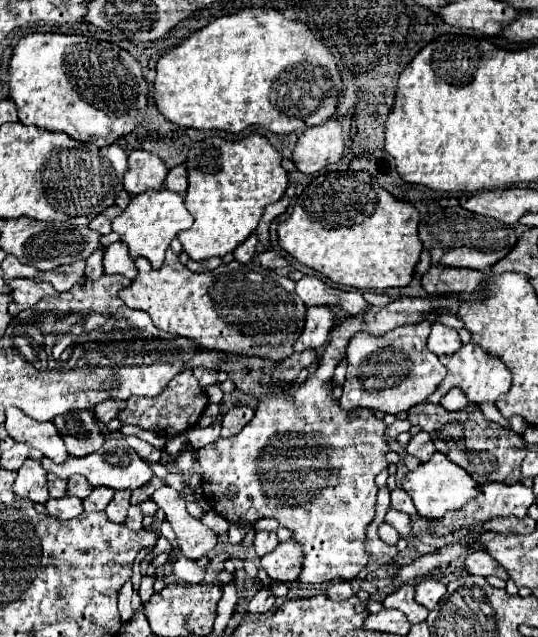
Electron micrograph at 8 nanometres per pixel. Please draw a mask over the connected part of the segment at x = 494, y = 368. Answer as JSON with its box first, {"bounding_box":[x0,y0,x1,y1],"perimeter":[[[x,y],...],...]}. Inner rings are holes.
{"bounding_box":[429,343,511,403],"perimeter":[[[467,343],[463,345],[457,353],[453,355],[445,355],[445,357],[439,357],[439,361],[447,367],[447,375],[445,379],[441,381],[439,389],[429,395],[429,401],[431,403],[437,403],[439,397],[449,389],[449,387],[459,387],[471,403],[485,403],[485,401],[491,401],[495,403],[501,395],[505,395],[509,391],[509,379],[511,379],[511,371],[505,367],[505,363],[501,359],[497,359],[495,355],[489,355],[485,349],[481,349],[479,345],[475,343]]]}

